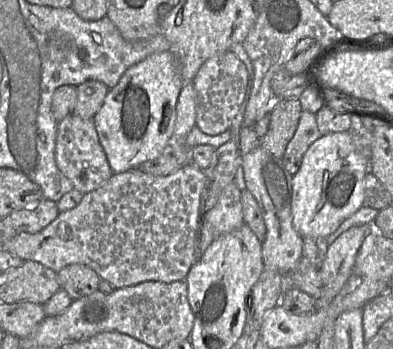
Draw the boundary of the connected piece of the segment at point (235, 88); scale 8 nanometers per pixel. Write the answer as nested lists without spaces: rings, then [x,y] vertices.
[[[231,51],[220,53],[204,62],[193,80],[193,85],[195,87],[196,125],[205,134],[214,136],[230,130],[244,101],[247,82],[248,72],[245,64]]]

